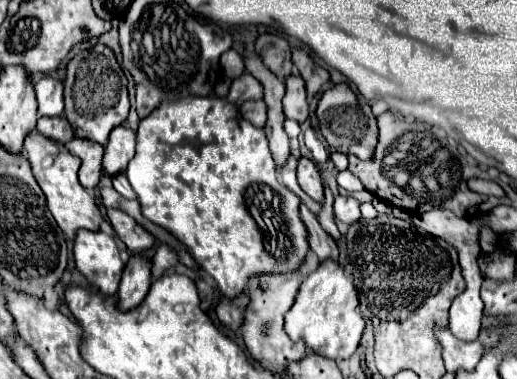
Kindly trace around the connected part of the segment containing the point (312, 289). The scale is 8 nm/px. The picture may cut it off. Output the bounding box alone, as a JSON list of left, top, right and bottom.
[285,262,365,360]

